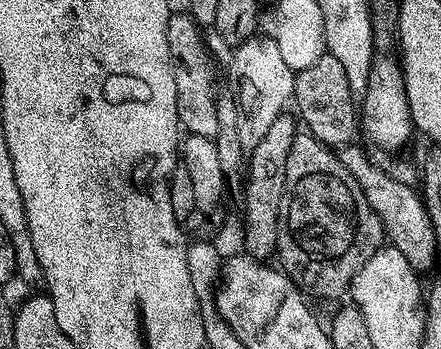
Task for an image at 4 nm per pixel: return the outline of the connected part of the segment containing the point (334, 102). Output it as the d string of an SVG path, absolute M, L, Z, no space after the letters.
M326 54L313 66L308 66L294 75L292 99L295 104L297 102L297 108L301 111L300 123L310 136L316 138L326 148L340 150L356 141L353 139L356 138L357 132L359 136L359 108L347 82L347 73L343 71L343 65L333 56Z

